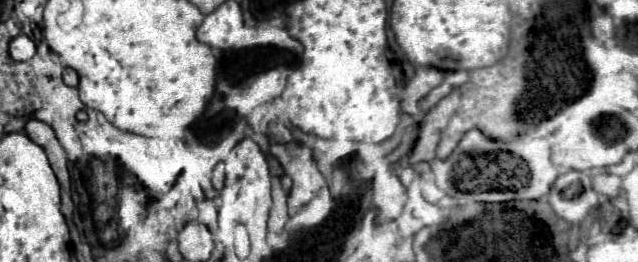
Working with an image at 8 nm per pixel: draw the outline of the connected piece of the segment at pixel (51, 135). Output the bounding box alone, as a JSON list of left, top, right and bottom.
[25,118,59,144]

